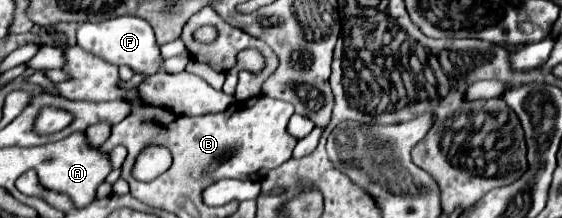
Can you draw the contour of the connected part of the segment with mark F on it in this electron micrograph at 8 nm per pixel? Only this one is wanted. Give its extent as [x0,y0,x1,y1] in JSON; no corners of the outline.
[79,16,163,76]

